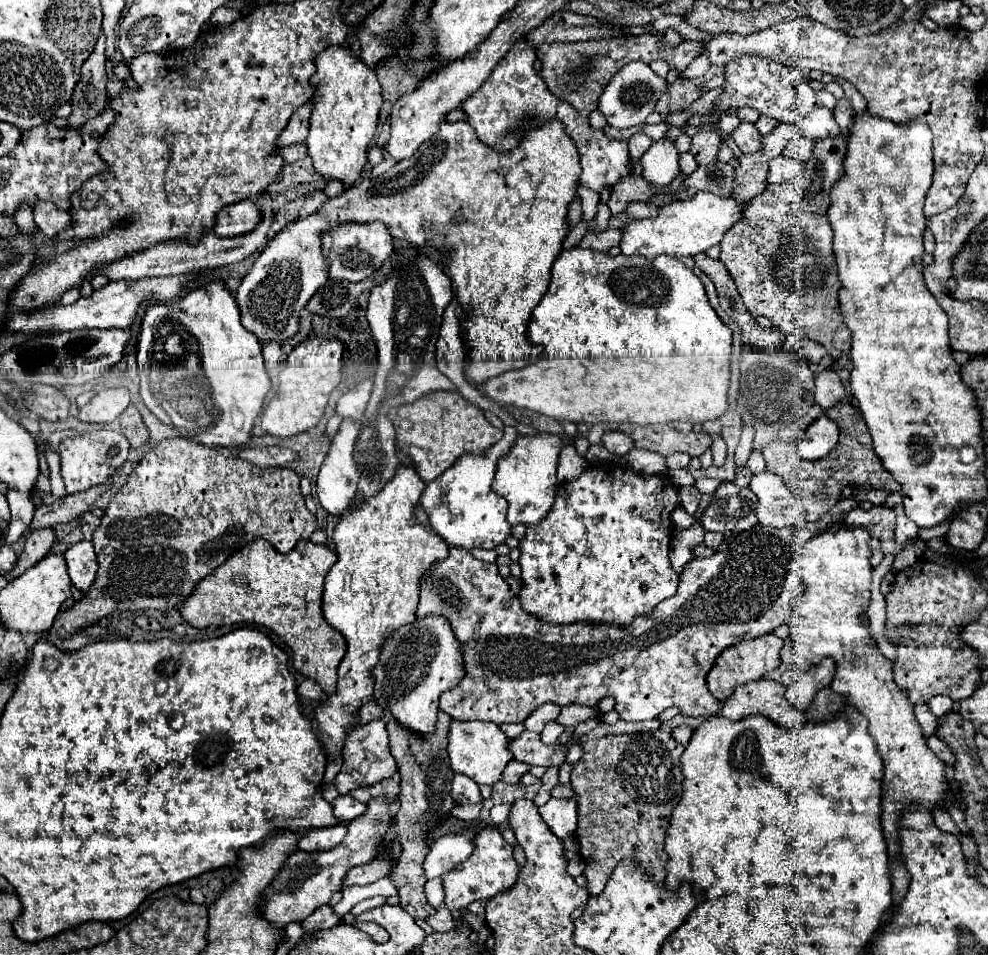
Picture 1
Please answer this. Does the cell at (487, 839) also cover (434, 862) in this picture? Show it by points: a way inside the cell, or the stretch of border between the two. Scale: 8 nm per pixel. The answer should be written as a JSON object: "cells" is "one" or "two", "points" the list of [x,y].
{"cells":"two","points":[[441,877],[442,874],[453,870],[460,862],[464,862],[464,860],[470,857],[470,854],[473,852],[473,839],[476,834]]}

